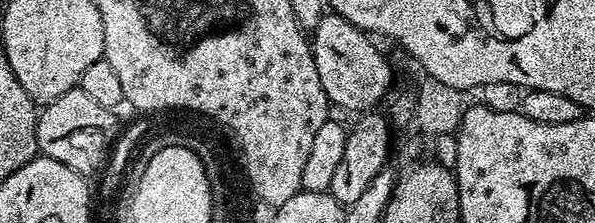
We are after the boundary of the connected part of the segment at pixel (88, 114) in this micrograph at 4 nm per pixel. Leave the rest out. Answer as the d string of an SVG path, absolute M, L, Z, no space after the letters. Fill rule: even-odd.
M74 89L40 108L37 149L44 158L59 161L82 177L90 177L106 166L118 128L119 122L111 117L109 109L97 104L92 97L87 97L87 93Z

